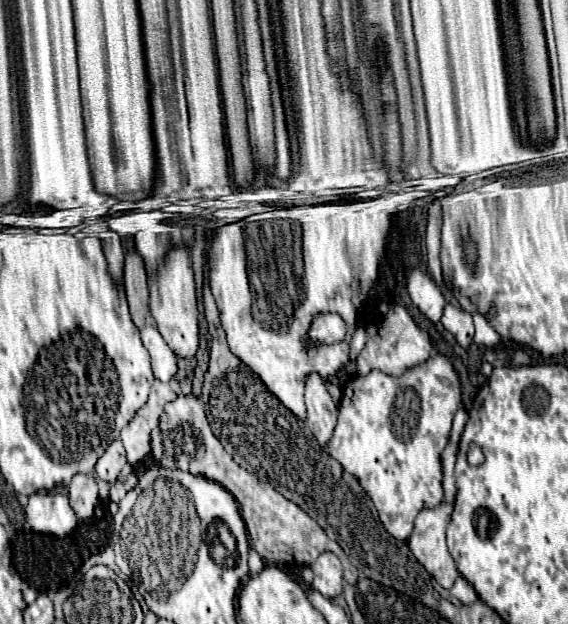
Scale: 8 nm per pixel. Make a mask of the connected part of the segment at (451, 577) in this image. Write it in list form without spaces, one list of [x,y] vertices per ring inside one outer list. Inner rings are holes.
[[[437,505],[433,509],[421,509],[415,519],[413,533],[409,537],[409,549],[417,561],[435,577],[435,581],[451,589],[459,571],[445,545],[445,529],[449,525],[453,505]]]

